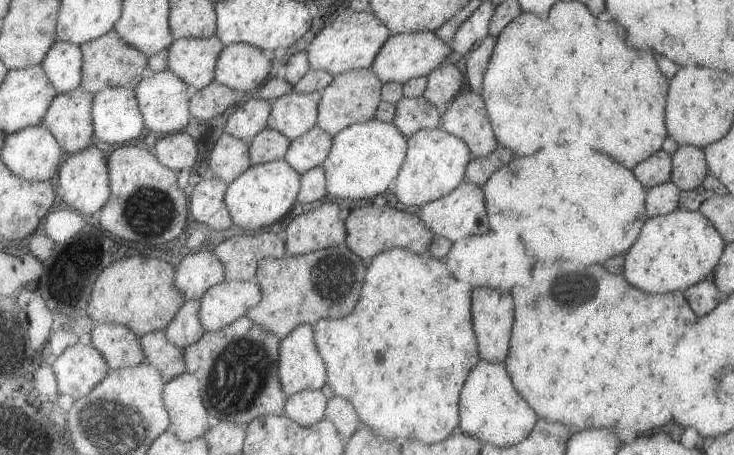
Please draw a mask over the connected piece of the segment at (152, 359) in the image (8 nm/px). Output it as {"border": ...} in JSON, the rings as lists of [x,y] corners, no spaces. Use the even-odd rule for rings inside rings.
{"border":[[[157,330],[142,336],[141,344],[146,362],[159,368],[166,383],[188,372],[184,349],[169,342],[166,330]]]}

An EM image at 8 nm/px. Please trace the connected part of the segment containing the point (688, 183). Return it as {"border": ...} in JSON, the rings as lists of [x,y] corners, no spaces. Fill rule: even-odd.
{"border":[[[678,145],[670,155],[672,164],[671,182],[680,191],[690,191],[699,186],[705,175],[709,174],[704,152],[691,145]]]}

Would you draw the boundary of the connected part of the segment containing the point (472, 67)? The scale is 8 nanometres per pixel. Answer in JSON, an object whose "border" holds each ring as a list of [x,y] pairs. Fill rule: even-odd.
{"border":[[[485,36],[480,43],[465,54],[465,80],[469,91],[481,94],[483,72],[495,46],[496,37]]]}

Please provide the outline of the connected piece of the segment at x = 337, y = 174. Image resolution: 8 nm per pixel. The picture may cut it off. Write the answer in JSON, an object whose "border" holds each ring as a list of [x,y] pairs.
{"border":[[[377,118],[352,124],[334,136],[329,158],[322,164],[328,180],[328,193],[339,198],[371,200],[394,189],[408,155],[408,136],[393,123]]]}

